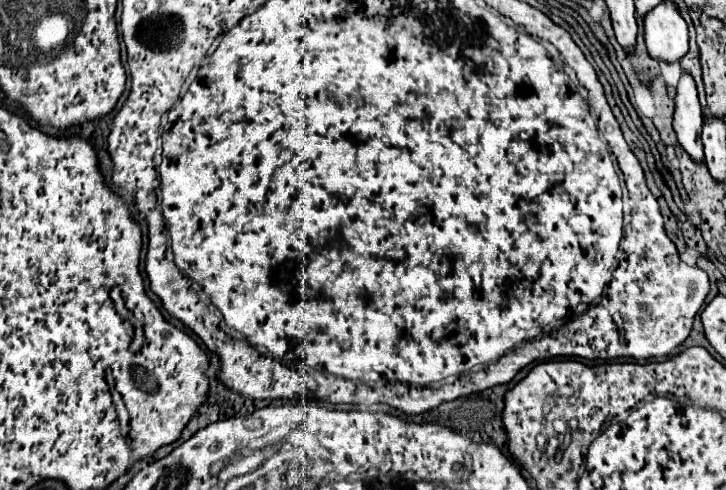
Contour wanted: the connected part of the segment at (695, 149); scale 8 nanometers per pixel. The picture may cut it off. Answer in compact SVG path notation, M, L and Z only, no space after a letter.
M682 74L678 82L678 94L676 94L676 112L674 112L674 132L678 136L680 146L690 154L692 160L698 164L704 162L704 148L700 144L700 132L702 132L702 110L698 102L696 84L690 74Z

